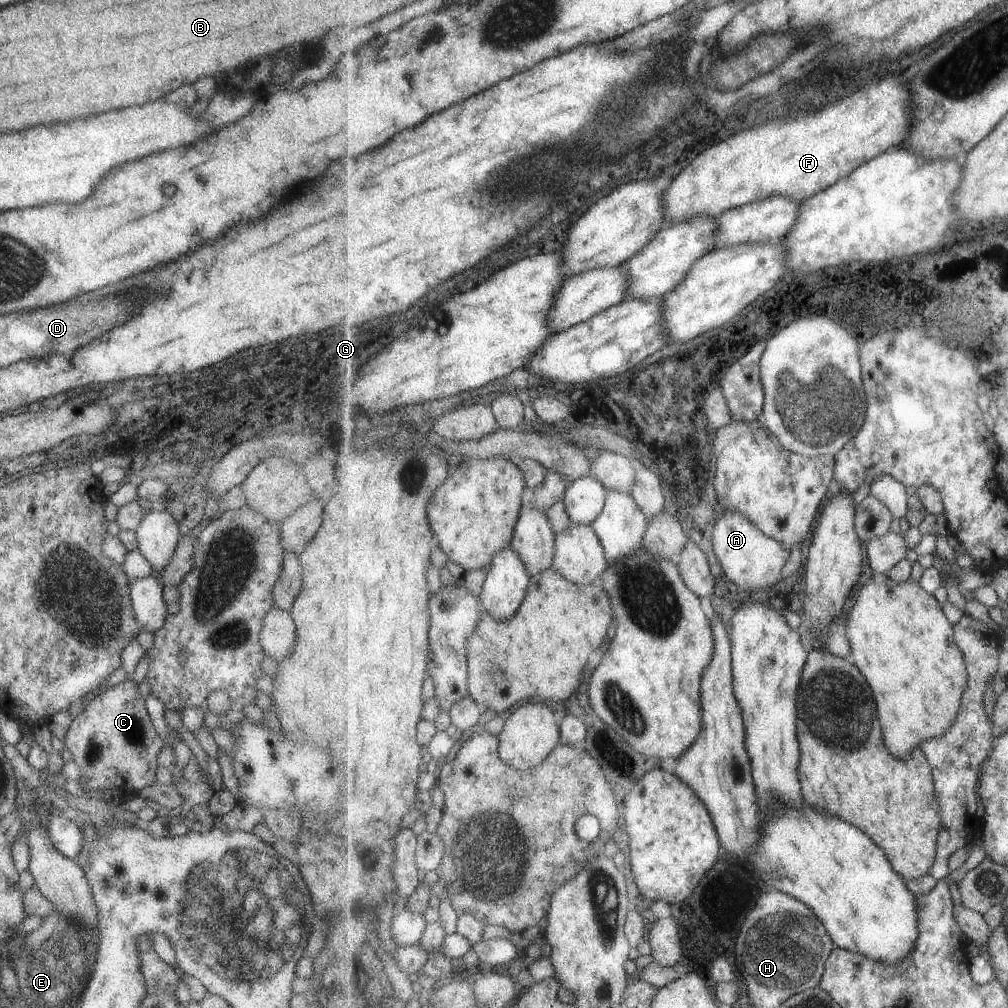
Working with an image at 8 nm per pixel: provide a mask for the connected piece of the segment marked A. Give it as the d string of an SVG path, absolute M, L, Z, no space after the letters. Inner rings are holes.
M722 512L713 530L713 550L727 578L745 590L765 590L779 582L789 552L781 541L767 536L743 513Z

